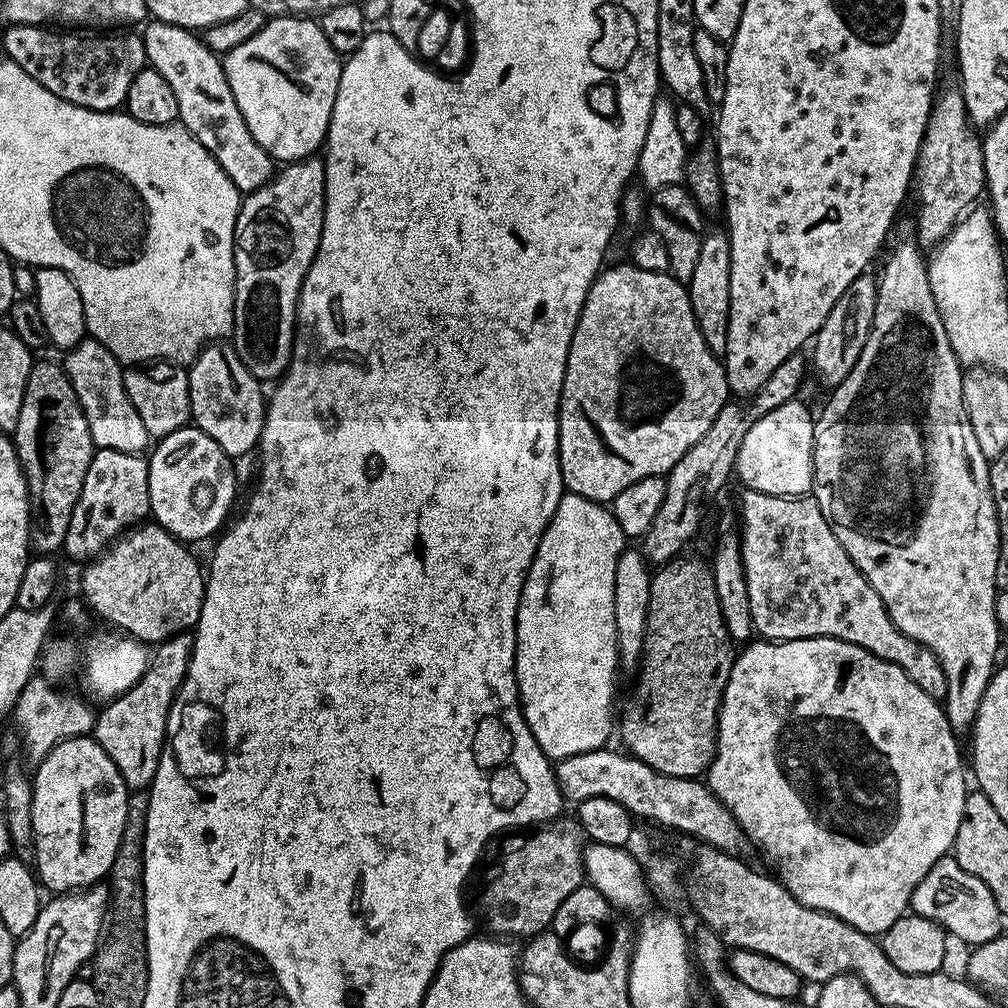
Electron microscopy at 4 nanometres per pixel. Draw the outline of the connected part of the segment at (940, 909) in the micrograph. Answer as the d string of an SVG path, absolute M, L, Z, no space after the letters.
M943 856L918 882L912 895L911 911L922 918L930 918L939 924L949 937L957 936L967 946L979 946L990 942L1001 935L1002 917L994 902L994 894L986 886L986 882L978 882L974 874L966 874L962 866L958 866L955 856Z

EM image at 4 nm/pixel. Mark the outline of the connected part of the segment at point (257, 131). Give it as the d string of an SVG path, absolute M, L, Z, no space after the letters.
M302 16L265 19L262 30L258 30L254 38L242 42L242 46L234 46L234 50L223 57L222 63L226 82L230 82L234 102L238 102L238 110L242 110L246 126L250 126L250 134L254 134L254 138L271 154L273 161L303 160L321 151L328 138L334 98L338 94L342 56L327 41L326 34L322 34L315 19Z

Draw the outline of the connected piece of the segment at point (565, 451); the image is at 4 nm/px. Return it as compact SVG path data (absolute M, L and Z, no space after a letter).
M624 262L617 268L605 267L600 275L593 280L590 290L586 294L586 302L582 306L582 314L578 318L578 326L574 330L574 338L570 342L570 354L566 362L566 374L562 382L560 395L560 469L564 479L564 487L569 492L578 494L582 498L590 498L594 502L605 506L611 505L612 500L626 486L634 486L642 478L651 476L667 477L671 468L676 465L678 458L710 430L710 422L718 418L718 410L728 403L730 389L728 379L724 373L721 357L715 356L706 346L706 338L702 338L702 330L694 318L694 310L690 306L687 287L677 280L671 272L655 272L635 268L630 262Z

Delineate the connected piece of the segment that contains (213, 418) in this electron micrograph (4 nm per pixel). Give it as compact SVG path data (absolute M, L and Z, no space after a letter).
M213 342L206 345L197 354L196 359L191 361L188 368L188 385L190 386L190 406L192 407L191 419L194 421L195 427L200 428L210 438L214 438L214 442L218 442L218 446L222 446L222 450L227 456L239 458L239 456L246 455L251 448L253 451L259 445L264 425L266 392L260 389L263 388L261 381L256 380L254 374L250 374L250 370L246 370L246 366L242 366L242 358L238 358L231 343Z

